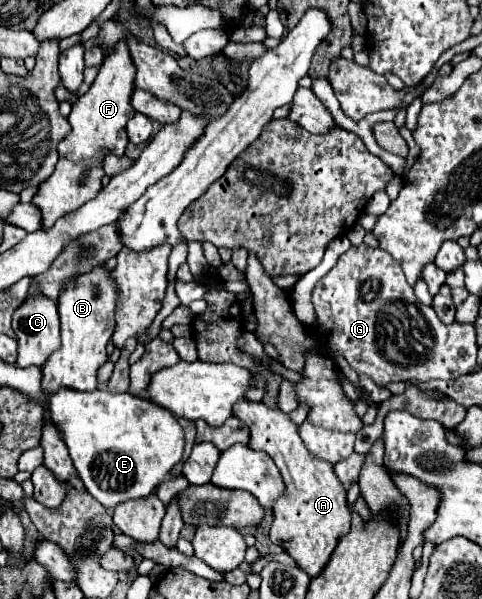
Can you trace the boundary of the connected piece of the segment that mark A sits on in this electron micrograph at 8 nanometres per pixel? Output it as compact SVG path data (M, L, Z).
M267 369L265 371L267 393L263 397L265 405L245 399L241 401L241 405L237 405L237 409L233 409L233 415L239 417L251 429L249 447L269 453L269 457L279 467L283 481L287 485L287 493L273 505L275 519L269 533L271 541L275 545L281 545L297 561L297 565L305 573L309 573L309 577L315 577L329 561L337 545L337 539L343 533L347 533L351 513L347 509L345 489L339 483L337 475L333 473L333 465L329 465L327 461L317 461L313 455L309 455L305 443L301 441L299 427L283 411L277 411L281 381L283 377L279 373L271 373Z

